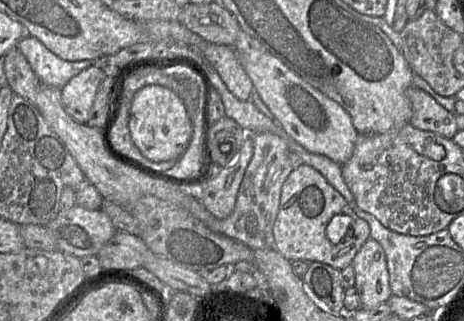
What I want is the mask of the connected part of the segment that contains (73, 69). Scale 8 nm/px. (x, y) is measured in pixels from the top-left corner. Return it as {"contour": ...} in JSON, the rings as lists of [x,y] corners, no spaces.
{"contour":[[[26,35],[18,42],[18,49],[42,84],[63,88],[74,76],[94,65],[91,59],[67,61],[50,51],[39,39]]]}

